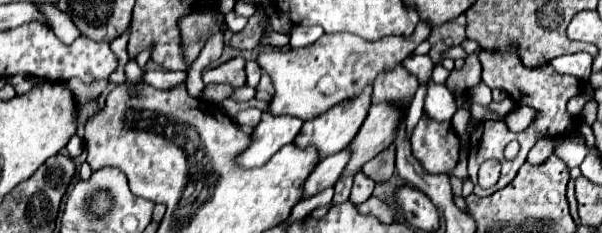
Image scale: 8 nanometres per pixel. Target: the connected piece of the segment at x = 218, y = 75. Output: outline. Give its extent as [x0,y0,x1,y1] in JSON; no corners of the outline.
[203,57,245,87]

